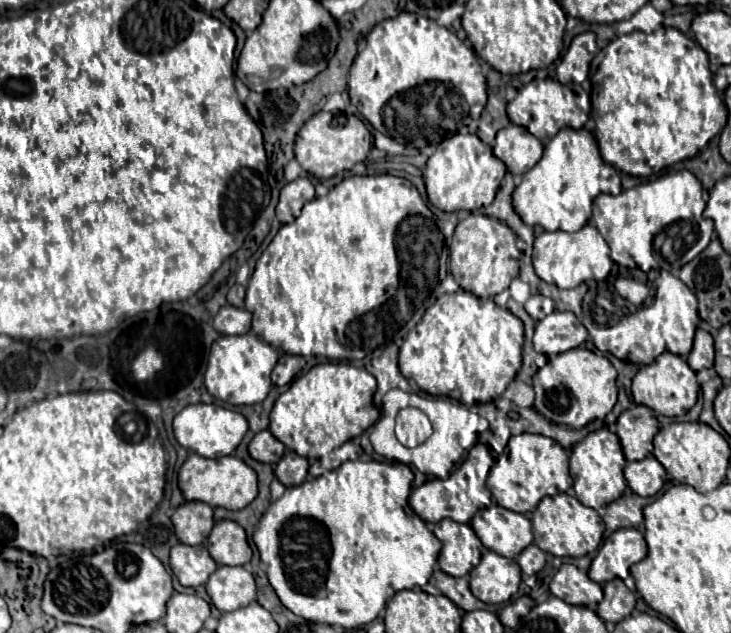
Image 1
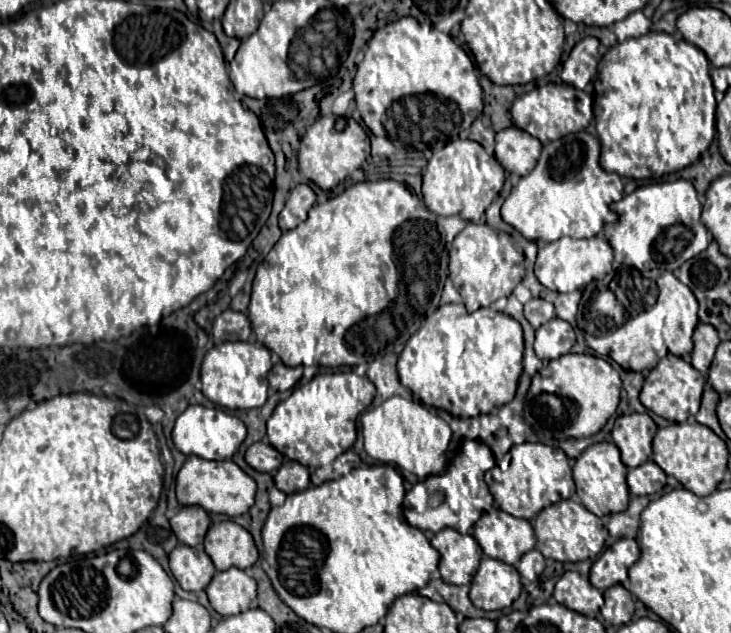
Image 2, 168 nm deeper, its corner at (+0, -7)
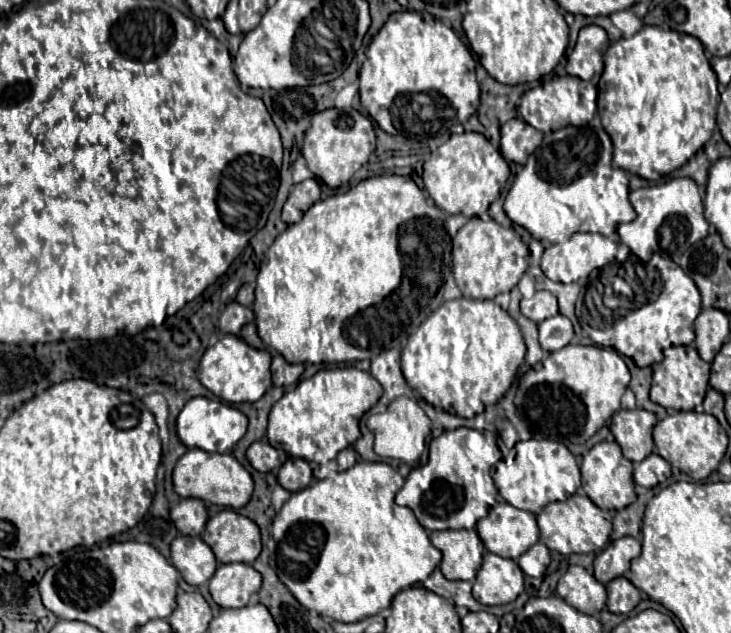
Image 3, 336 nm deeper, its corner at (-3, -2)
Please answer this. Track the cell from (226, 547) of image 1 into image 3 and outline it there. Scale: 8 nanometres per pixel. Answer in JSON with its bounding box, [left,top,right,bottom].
[203,510,261,564]

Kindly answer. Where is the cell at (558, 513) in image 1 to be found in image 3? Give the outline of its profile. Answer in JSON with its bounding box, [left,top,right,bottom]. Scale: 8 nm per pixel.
[537,494,611,554]

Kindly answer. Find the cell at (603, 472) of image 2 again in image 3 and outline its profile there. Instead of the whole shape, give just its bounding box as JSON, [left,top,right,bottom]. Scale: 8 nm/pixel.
[581,440,637,510]

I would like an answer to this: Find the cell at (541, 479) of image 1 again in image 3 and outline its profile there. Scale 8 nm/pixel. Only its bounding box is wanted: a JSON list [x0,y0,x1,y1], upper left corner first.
[492,438,581,514]

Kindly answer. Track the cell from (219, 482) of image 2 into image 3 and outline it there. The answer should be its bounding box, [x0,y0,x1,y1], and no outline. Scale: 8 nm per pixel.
[173,450,253,508]

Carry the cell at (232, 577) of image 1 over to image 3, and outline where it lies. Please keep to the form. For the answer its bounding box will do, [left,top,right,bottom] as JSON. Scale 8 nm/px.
[209,564,261,608]

